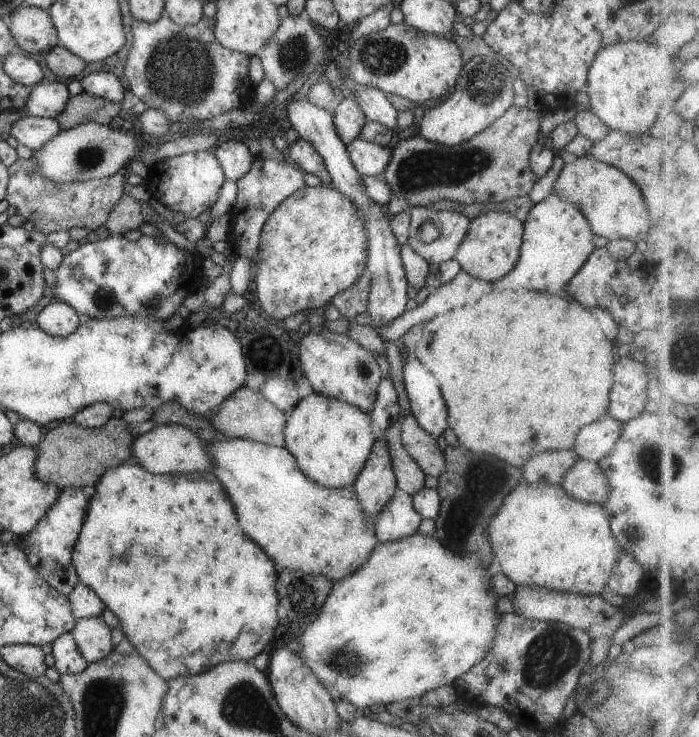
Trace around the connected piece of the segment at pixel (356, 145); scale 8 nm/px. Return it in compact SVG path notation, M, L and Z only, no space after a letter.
M360 137L353 140L346 150L361 176L382 174L391 159L391 146L383 147Z

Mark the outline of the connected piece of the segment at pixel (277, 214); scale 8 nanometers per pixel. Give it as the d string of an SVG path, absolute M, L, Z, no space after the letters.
M324 184L299 188L286 197L264 223L255 260L253 281L256 291L250 298L251 302L268 316L277 319L285 319L303 310L326 307L333 296L350 288L366 274L368 239L365 216L345 194Z

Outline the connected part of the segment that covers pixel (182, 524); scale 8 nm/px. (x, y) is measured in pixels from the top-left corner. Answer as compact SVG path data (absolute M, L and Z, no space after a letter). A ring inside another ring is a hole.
M126 462L123 465L109 468L101 477L100 480L95 484L95 495L89 500L89 505L87 508L87 516L85 517L84 524L82 525L80 534L78 535L76 544L74 545L72 551L72 564L74 570L76 570L76 574L78 575L79 582L91 588L97 595L100 600L104 603L105 608L111 610L120 621L120 626L122 626L123 633L125 637L130 641L130 644L135 648L135 652L138 653L148 664L150 668L159 674L164 680L169 681L170 679L186 676L186 675L197 675L203 673L204 671L209 671L210 668L216 666L217 664L226 662L226 661L246 661L252 660L255 656L258 656L264 649L268 648L272 642L274 642L274 630L278 626L278 620L280 620L280 616L278 616L279 610L279 600L277 595L277 590L274 590L274 584L276 584L279 573L276 568L274 568L274 564L272 564L272 560L250 540L250 538L246 538L244 536L244 532L242 532L242 528L238 526L238 518L236 518L236 512L234 512L234 506L232 506L232 502L230 502L230 498L226 498L226 491L222 486L222 483L215 477L214 473L194 473L194 474L173 474L173 475L157 475L151 472L148 472L143 466L138 464L134 464L132 462ZM112 552L114 552L114 556L116 558L122 558L122 560L128 560L130 562L130 572L128 572L128 564L124 566L126 568L126 574L124 576L116 576L116 580L112 580ZM132 560L134 560L134 564L140 568L134 576L130 576L132 574Z

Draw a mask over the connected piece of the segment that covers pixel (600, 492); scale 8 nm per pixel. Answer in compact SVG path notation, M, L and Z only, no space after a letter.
M578 459L563 476L564 490L576 500L603 505L611 491L609 480L602 467L588 459Z

